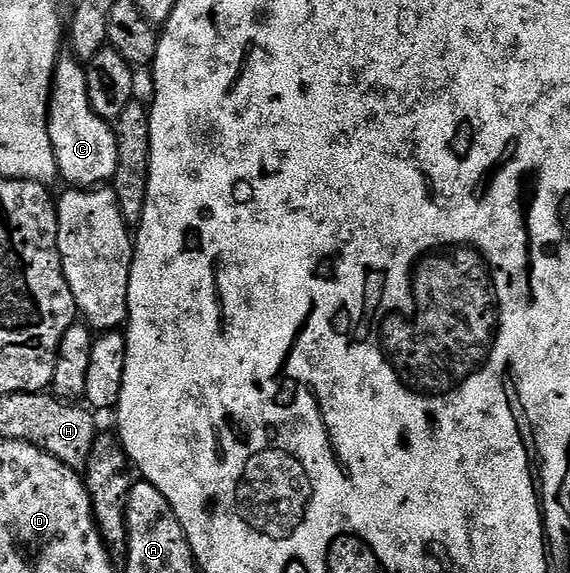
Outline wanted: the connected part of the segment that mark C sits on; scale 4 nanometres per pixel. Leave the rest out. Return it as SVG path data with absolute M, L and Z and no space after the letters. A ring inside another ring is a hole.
M61 54L56 60L56 72L52 75L52 97L48 101L48 132L50 145L54 149L56 169L59 178L68 182L72 189L91 189L111 184L114 173L118 169L118 141L113 124L109 120L98 117L90 105L88 92L88 72L85 64L71 54Z

